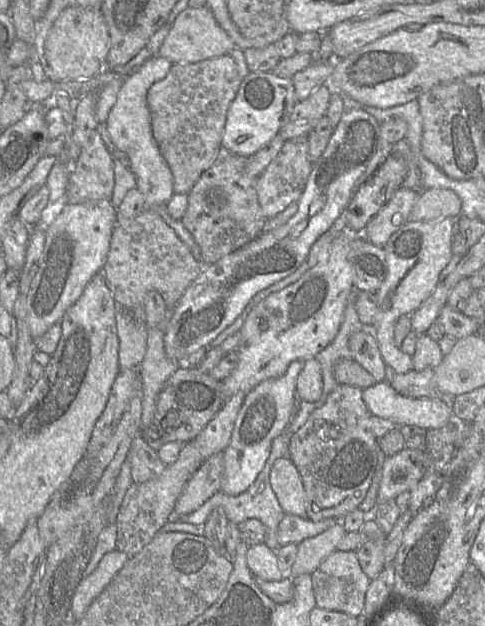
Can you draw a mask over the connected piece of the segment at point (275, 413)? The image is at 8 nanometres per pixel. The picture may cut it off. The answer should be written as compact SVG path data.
M295 360L282 376L264 380L246 393L230 442L223 451L222 492L231 496L243 493L262 471L270 455L273 440L286 431L296 411L296 381L303 365L304 361Z

